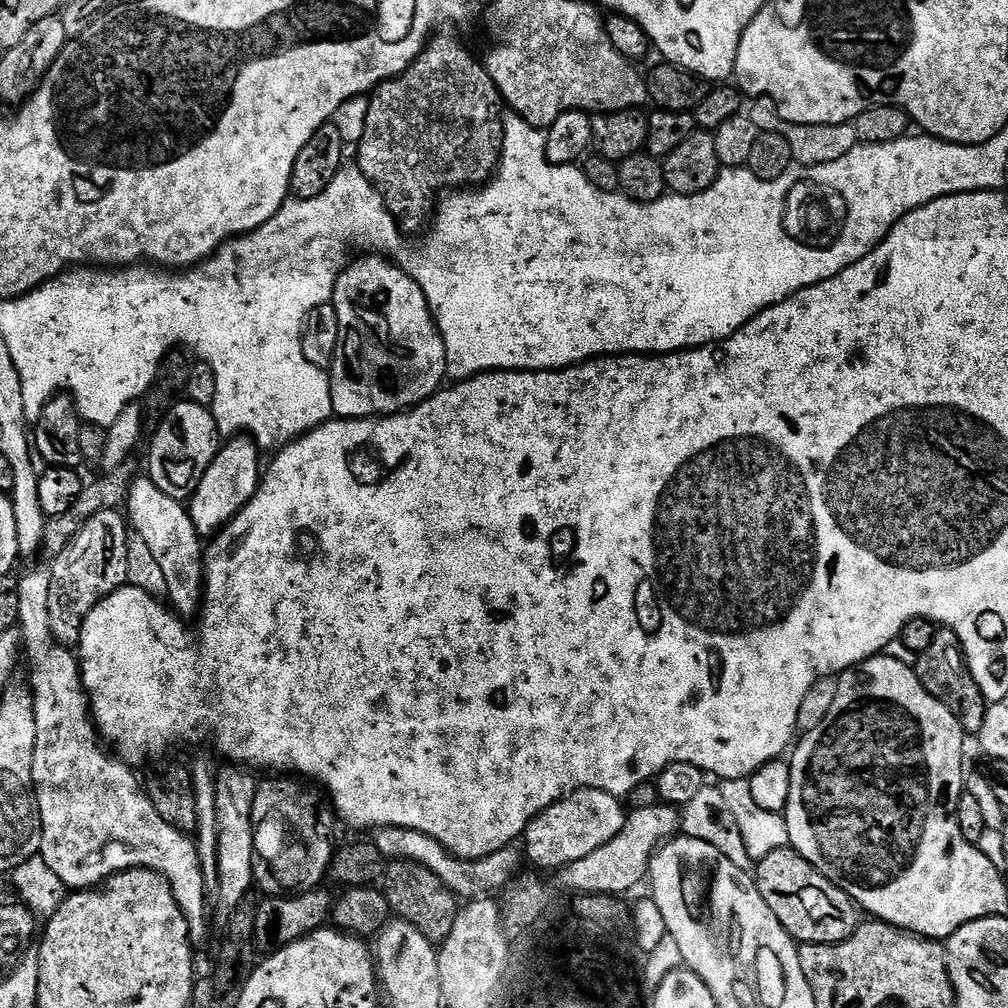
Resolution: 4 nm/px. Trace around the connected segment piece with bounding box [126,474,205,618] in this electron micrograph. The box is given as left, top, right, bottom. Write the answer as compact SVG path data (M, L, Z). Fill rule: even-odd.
M140 474L129 486L126 510L131 531L142 536L163 571L168 591L166 600L172 611L181 618L195 617L202 607L204 594L205 549L202 544L200 548L202 535L191 521L189 509L181 501L162 494L147 474Z

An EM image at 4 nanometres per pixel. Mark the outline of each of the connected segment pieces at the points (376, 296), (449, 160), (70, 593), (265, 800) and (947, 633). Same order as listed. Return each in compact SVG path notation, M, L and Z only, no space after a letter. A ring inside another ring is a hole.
M379 254L360 255L340 271L330 301L338 314L338 350L330 369L332 410L349 420L414 408L440 391L448 376L444 339L418 282Z
M433 39L416 61L393 80L383 80L371 93L360 149L355 163L360 172L382 194L388 212L405 233L416 234L429 223L439 194L465 186L483 186L496 175L504 145L506 105L487 68L452 40Z
M119 511L100 512L94 514L80 529L78 534L51 561L50 567L50 630L57 644L65 646L79 645L80 635L84 629L86 618L100 600L105 600L119 588L128 584L127 580L127 540L130 533L125 517Z
M288 774L261 779L254 798L256 855L268 863L272 876L289 893L309 892L325 883L332 866L332 820L334 812L319 787ZM260 816L264 816L260 820Z
M941 627L934 642L930 642L930 647L919 653L915 669L916 677L920 679L922 686L926 686L926 690L934 694L934 698L938 698L938 702L942 702L942 706L946 706L946 710L954 714L954 718L958 718L962 730L969 737L979 737L982 722L986 722L989 703L984 699L978 682L974 682L974 674L968 669L960 639L950 629Z

